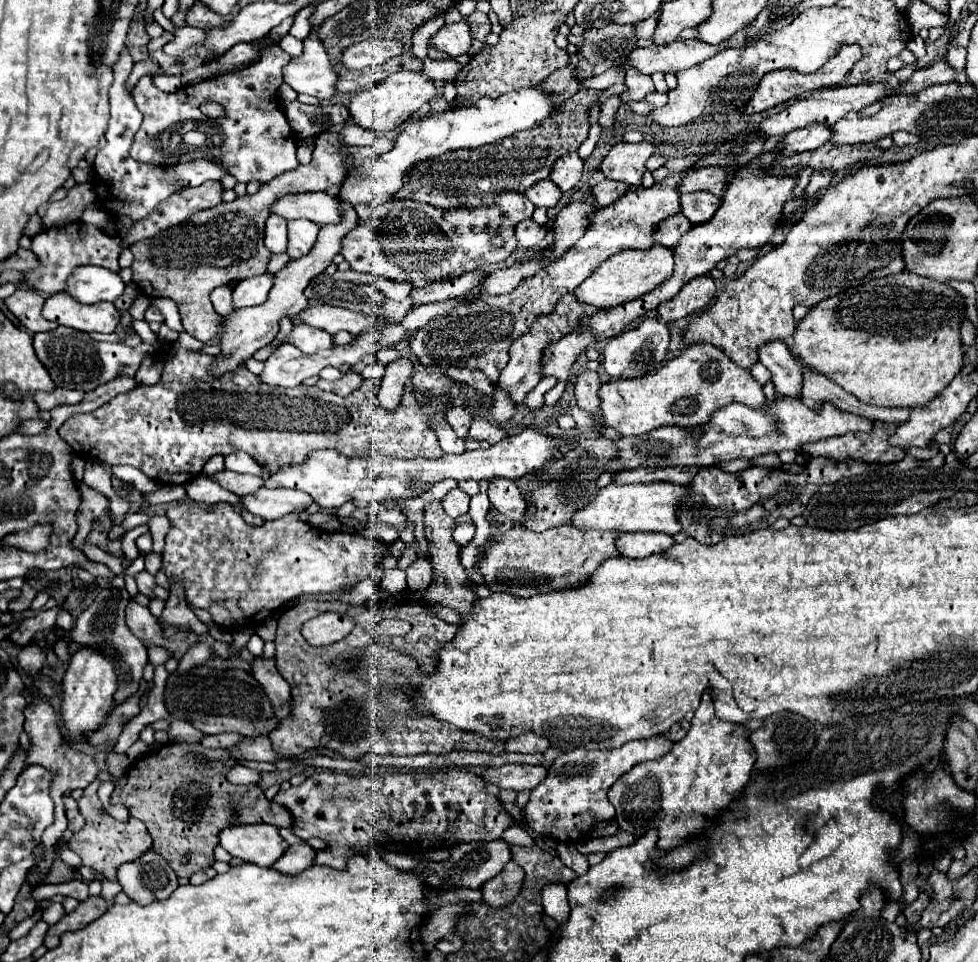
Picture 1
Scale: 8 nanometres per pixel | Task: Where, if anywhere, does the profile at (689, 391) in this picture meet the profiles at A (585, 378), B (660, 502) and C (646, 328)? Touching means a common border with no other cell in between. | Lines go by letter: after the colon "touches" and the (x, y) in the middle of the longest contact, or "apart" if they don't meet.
A: touches (598, 399)
B: apart
C: touches (638, 376)

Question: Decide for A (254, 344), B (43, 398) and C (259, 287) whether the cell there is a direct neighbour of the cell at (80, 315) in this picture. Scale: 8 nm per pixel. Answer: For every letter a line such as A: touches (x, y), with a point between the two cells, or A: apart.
A: apart
B: apart
C: apart

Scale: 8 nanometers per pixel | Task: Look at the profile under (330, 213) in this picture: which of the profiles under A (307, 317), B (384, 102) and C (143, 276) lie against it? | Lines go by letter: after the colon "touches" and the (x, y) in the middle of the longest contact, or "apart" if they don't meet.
A: apart
B: apart
C: touches (298, 193)

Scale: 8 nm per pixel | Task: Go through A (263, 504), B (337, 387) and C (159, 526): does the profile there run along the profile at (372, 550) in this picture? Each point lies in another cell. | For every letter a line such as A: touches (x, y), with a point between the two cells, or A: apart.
A: touches (282, 517)
B: apart
C: touches (167, 532)

